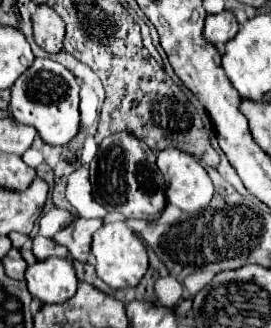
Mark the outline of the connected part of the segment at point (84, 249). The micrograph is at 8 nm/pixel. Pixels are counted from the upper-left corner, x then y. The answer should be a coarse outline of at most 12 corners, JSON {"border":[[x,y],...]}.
{"border":[[78,217],[54,241],[82,263],[90,257],[92,233],[102,219]]}

